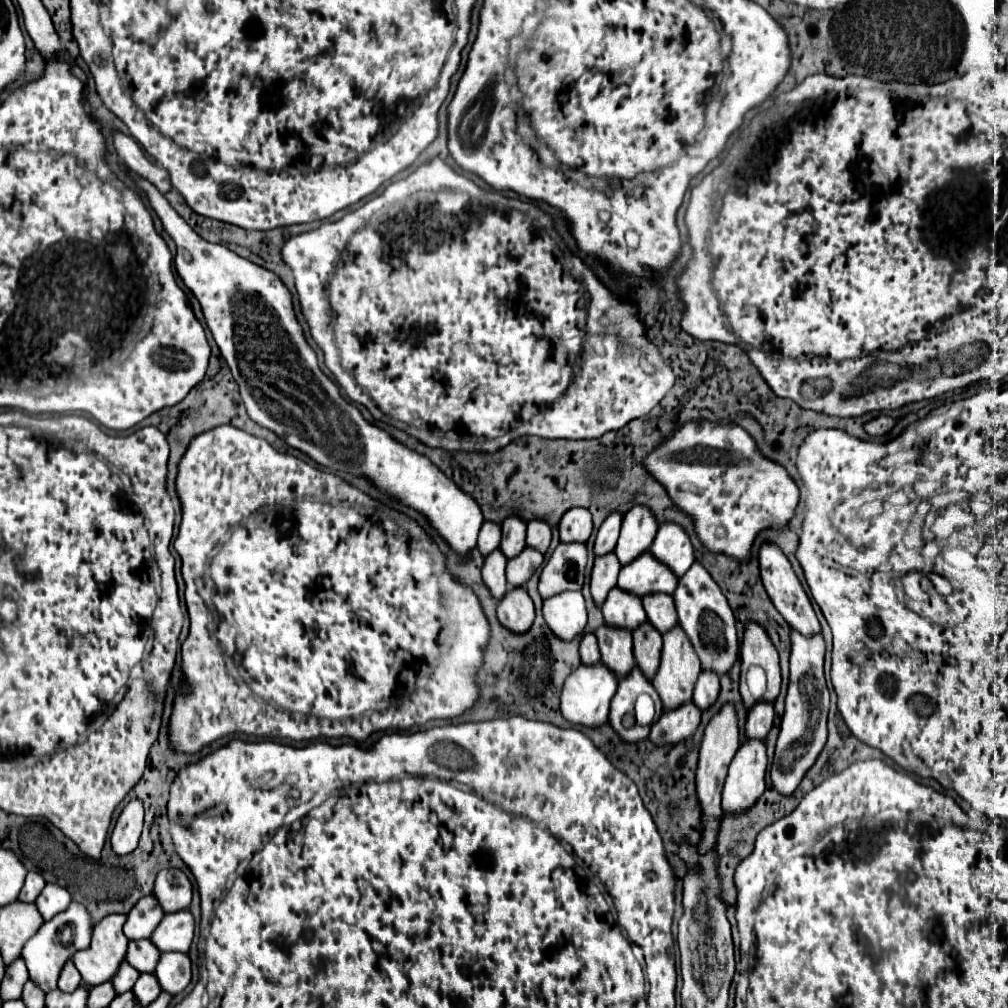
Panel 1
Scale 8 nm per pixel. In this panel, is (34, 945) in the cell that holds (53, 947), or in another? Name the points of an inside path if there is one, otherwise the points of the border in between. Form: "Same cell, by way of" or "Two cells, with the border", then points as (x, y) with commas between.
Same cell, by way of (43, 945)

